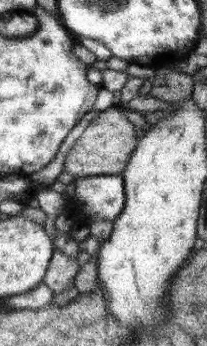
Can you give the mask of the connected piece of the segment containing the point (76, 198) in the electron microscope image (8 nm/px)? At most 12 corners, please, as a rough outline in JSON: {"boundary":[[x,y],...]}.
{"boundary":[[121,175],[74,179],[76,226],[114,221],[126,198]]}

